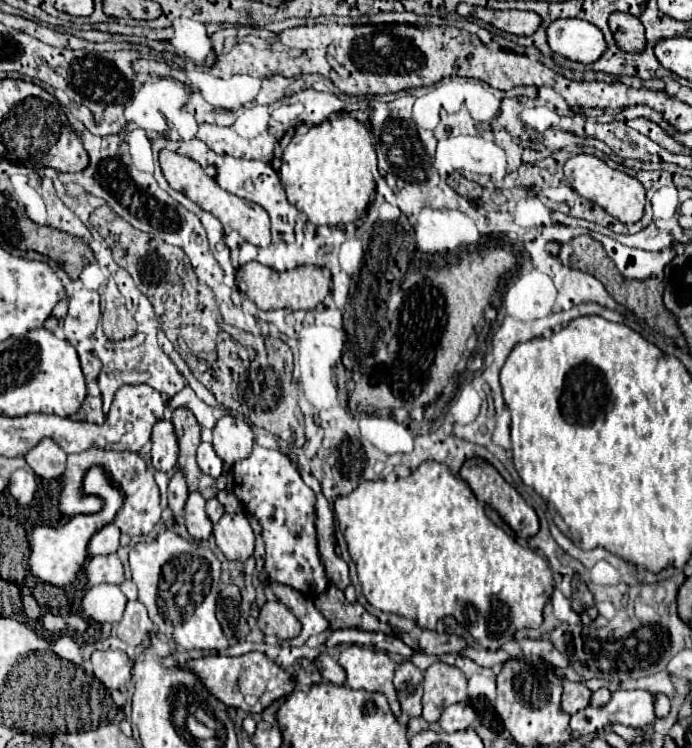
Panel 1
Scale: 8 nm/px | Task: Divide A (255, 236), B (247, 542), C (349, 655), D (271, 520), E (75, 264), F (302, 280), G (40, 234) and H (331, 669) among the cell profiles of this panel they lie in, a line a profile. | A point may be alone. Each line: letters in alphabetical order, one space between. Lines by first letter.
A
B
C
D
E G
F
H

